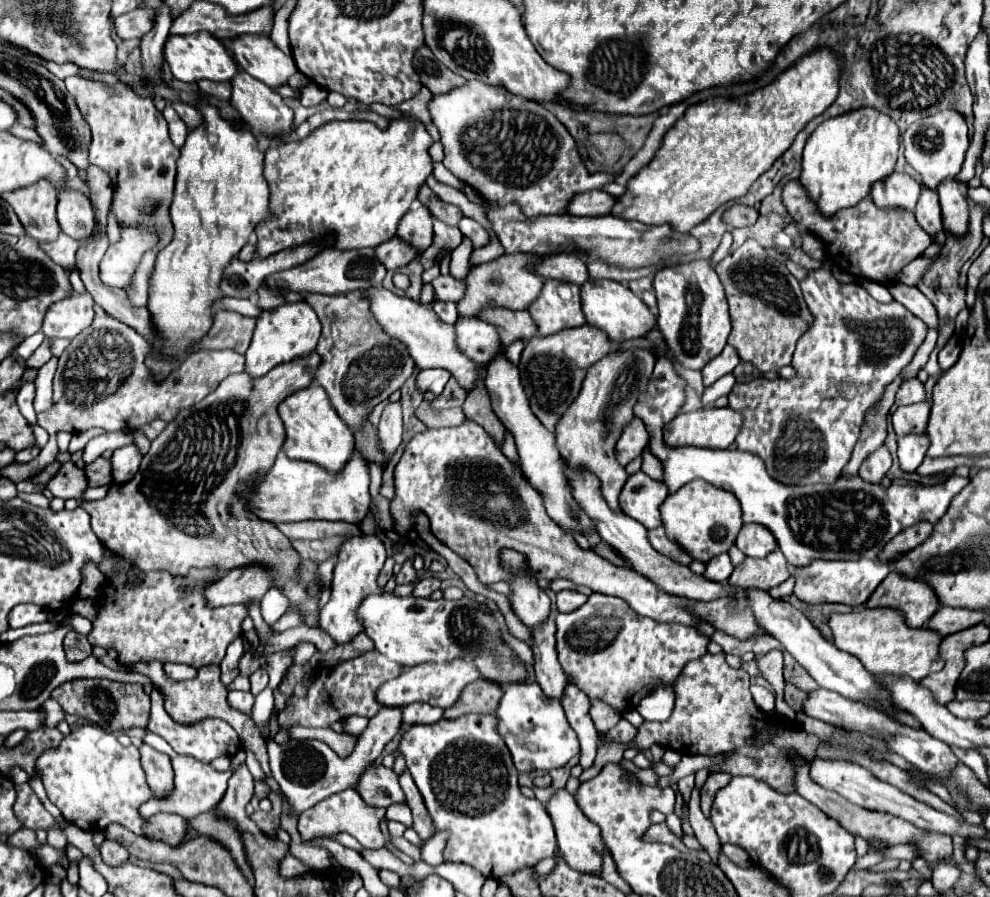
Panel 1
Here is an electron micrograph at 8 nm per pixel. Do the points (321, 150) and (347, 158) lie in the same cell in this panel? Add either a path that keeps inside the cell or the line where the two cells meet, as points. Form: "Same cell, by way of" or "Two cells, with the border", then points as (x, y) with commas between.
Same cell, by way of (335, 154)

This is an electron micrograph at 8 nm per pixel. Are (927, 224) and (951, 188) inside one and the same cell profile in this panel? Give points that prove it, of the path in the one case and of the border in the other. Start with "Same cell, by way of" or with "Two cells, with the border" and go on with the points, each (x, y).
Two cells, with the border (937, 190), (939, 195), (939, 204), (942, 212), (943, 229)

